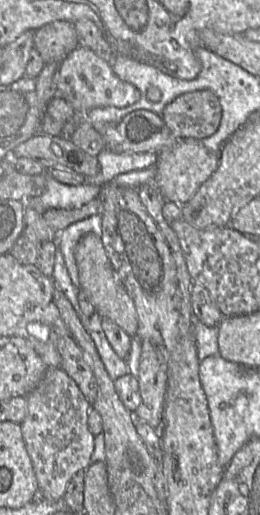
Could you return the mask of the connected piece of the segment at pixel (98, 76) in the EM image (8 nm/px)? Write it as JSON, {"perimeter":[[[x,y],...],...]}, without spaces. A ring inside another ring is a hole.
{"perimeter":[[[79,46],[59,64],[57,95],[61,96],[74,110],[73,119],[67,122],[63,129],[63,135],[59,136],[68,138],[82,122],[87,121],[87,114],[92,109],[108,106],[124,108],[132,105],[140,98],[140,92],[135,86],[122,81],[106,61],[97,56],[92,50]]]}

